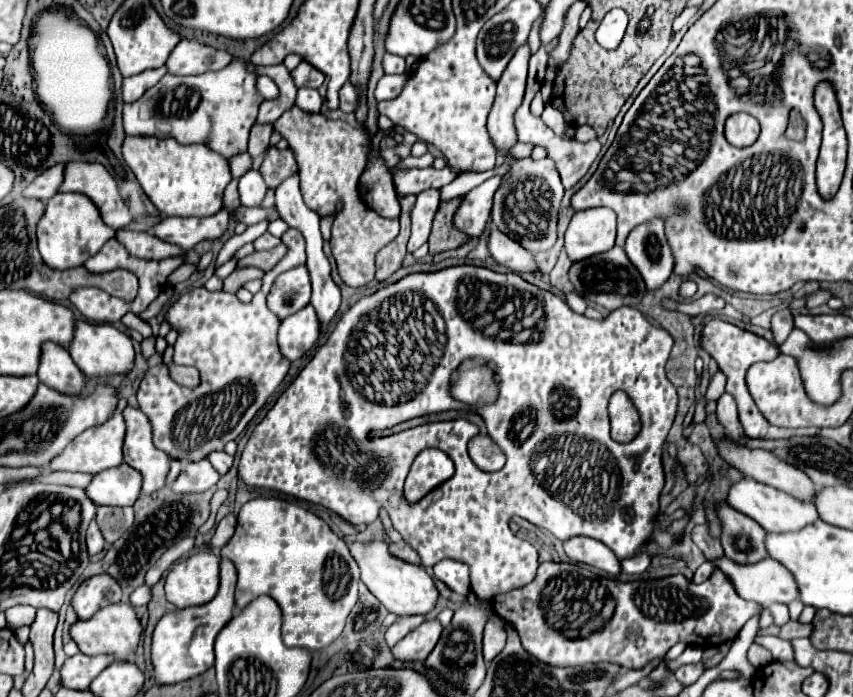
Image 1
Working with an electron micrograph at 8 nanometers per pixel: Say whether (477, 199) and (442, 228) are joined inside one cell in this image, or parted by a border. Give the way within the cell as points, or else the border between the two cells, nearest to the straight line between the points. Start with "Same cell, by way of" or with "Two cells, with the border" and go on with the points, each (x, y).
Two cells, with the border (461, 199), (459, 208), (456, 210), (452, 222), (454, 223), (456, 230), (459, 230), (460, 232), (467, 234), (469, 237)

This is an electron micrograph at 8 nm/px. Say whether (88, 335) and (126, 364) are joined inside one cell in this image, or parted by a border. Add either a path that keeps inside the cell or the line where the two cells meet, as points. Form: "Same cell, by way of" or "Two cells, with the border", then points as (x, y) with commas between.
Same cell, by way of (104, 354)

